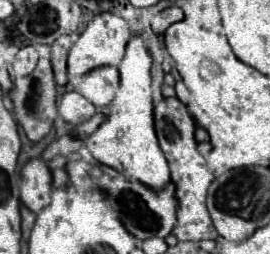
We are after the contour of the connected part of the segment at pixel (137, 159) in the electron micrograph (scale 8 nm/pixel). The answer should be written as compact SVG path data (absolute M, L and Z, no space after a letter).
M135 35L127 43L125 57L119 65L121 85L111 101L109 117L97 127L97 131L85 141L85 147L91 155L131 179L137 179L153 189L159 189L169 183L169 167L167 159L157 143L155 135L155 121L153 121L153 97L151 97L151 67L153 57L149 49L143 45L143 37Z

